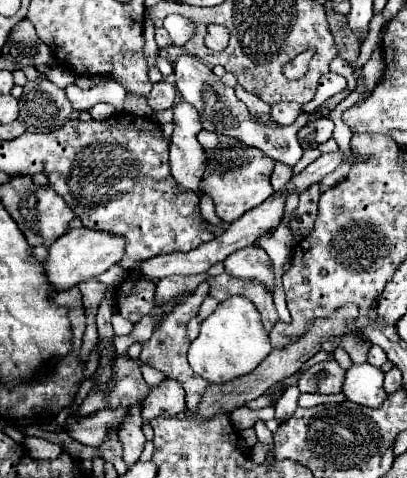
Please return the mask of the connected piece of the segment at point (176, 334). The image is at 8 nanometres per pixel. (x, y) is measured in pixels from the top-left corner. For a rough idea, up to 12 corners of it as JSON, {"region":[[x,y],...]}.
{"region":[[201,282],[177,304],[151,340],[143,362],[183,386],[187,410],[197,410],[207,382],[191,370],[187,322],[209,294]]}

